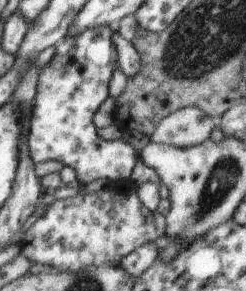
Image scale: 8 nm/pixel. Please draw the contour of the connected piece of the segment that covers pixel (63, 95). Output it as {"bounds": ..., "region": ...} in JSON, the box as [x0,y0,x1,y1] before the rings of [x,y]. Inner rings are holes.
{"bounds":[27,25,139,186],"region":[[[95,25],[75,37],[66,37],[55,47],[55,55],[40,71],[35,101],[31,111],[27,149],[31,159],[39,162],[55,160],[75,169],[81,186],[108,179],[129,179],[139,152],[125,139],[105,141],[99,137],[93,116],[108,98],[109,81],[118,65],[118,53],[109,25]]]}

